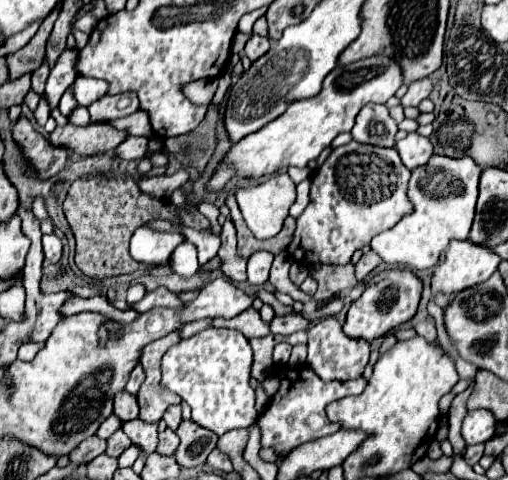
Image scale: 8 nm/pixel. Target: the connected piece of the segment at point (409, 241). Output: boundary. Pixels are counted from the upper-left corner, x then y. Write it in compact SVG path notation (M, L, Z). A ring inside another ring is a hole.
M433 155L427 165L415 167L407 189L407 197L413 205L413 213L405 215L395 227L379 233L371 241L371 249L391 267L421 271L437 265L451 239L469 237L475 217L479 175L481 175L481 167L471 157L453 159L447 155ZM433 171L441 171L449 179L453 179L453 187L425 187L423 183L427 181L427 175Z

